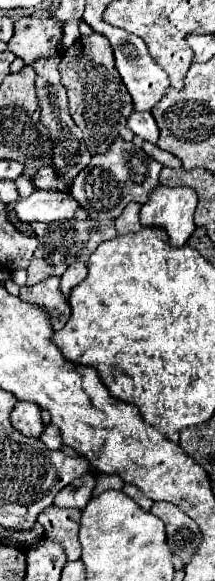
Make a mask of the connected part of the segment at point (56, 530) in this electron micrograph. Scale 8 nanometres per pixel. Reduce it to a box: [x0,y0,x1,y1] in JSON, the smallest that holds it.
[38,506,80,560]

